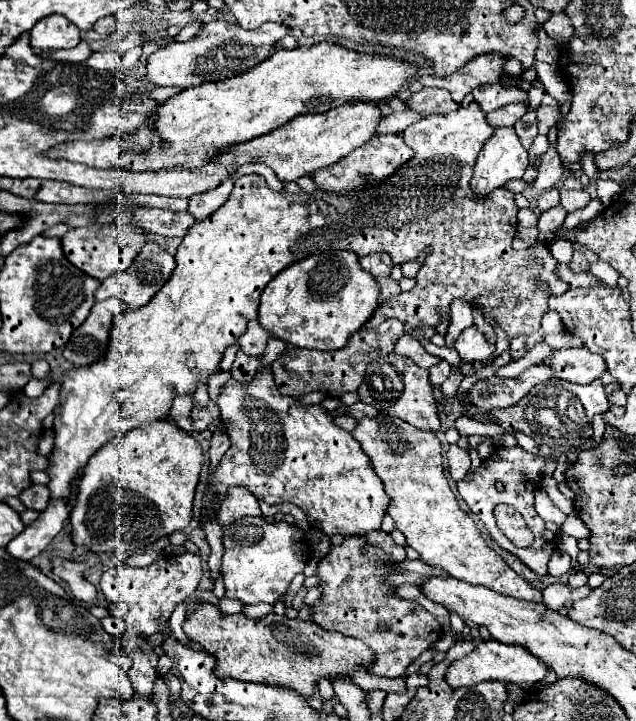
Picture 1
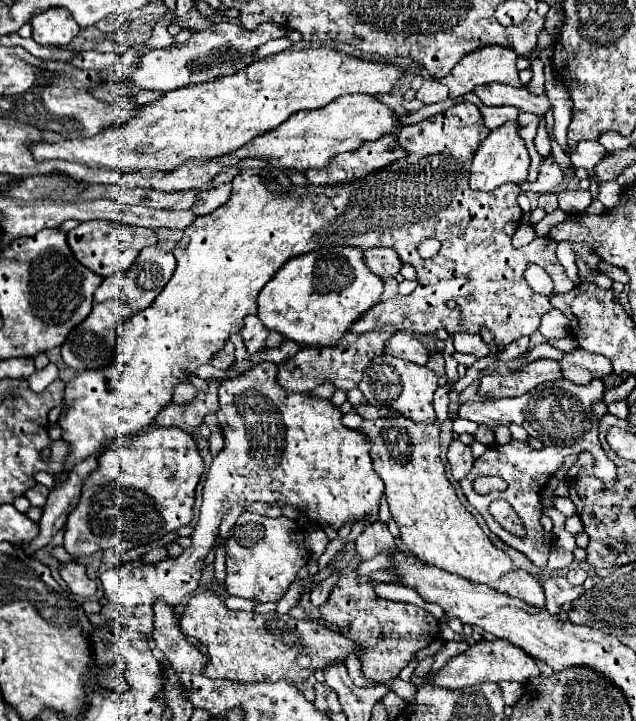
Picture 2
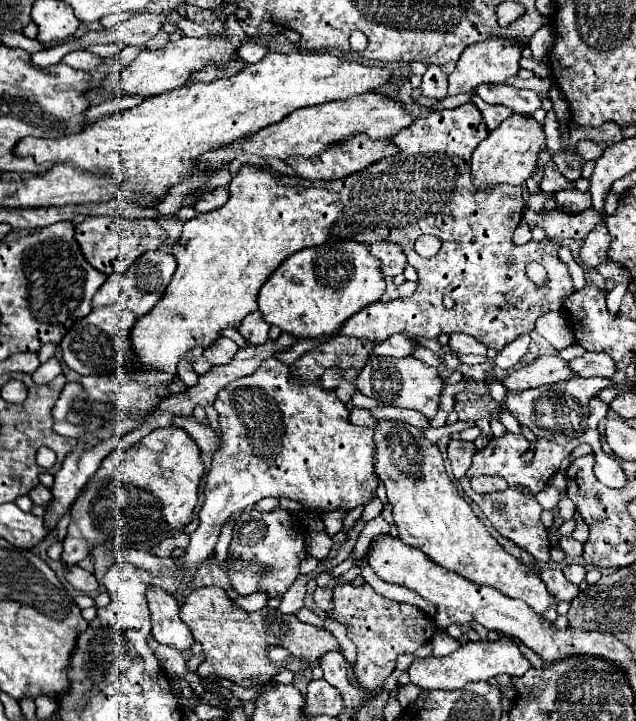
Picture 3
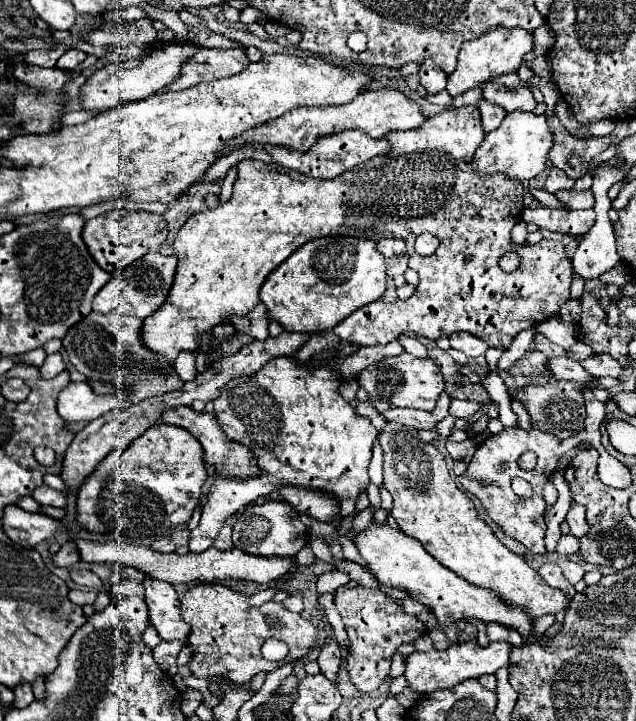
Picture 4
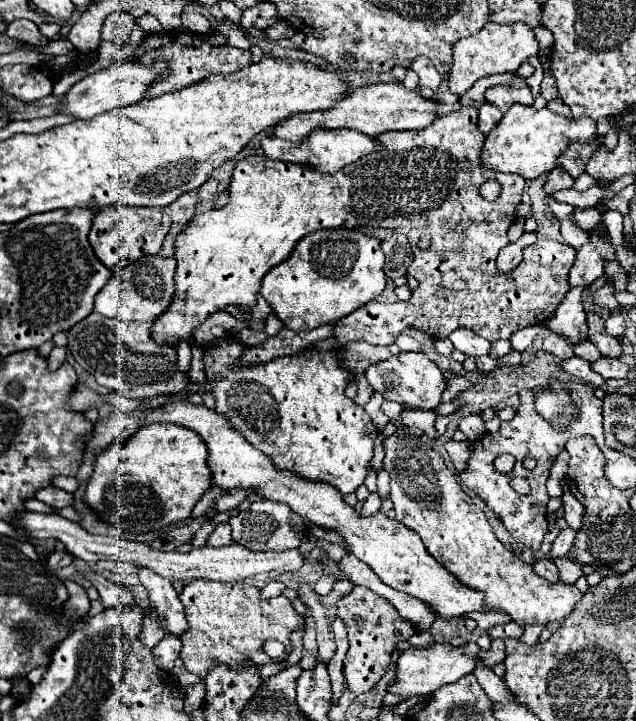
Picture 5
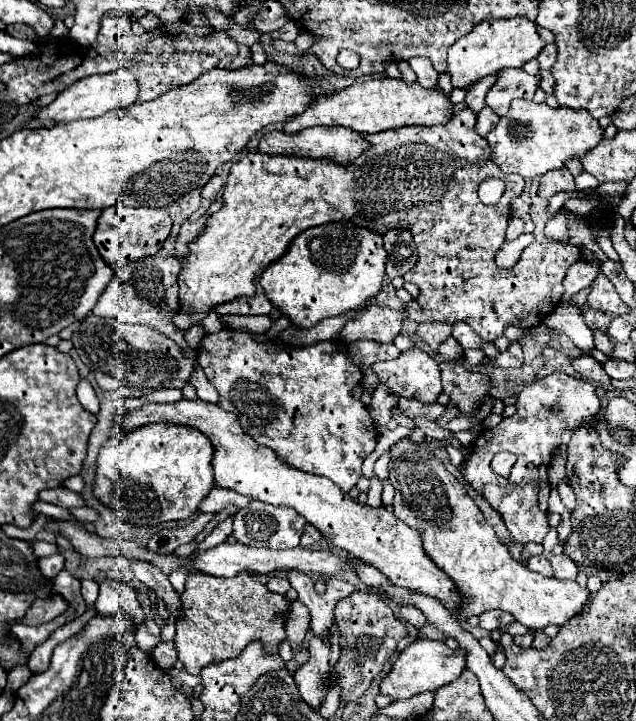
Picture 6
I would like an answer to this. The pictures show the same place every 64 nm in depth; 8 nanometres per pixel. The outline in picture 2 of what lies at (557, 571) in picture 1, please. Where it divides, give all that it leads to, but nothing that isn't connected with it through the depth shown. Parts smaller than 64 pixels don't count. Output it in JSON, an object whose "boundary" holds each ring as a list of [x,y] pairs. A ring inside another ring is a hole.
{"boundary":[[[552,548],[550,552],[550,560],[548,560],[548,568],[554,572],[560,572],[564,568],[570,566],[570,562],[574,560],[574,554],[564,550],[564,548]]]}

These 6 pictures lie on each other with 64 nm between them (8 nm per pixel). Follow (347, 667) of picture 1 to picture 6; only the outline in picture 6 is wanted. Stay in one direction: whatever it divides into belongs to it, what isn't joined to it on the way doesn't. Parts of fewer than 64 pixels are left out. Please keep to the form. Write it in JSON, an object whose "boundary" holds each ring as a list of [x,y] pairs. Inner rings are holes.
{"boundary":[[[188,576],[186,590],[180,596],[182,600],[182,618],[176,622],[176,646],[178,646],[178,660],[184,664],[188,674],[198,676],[200,670],[212,662],[222,662],[228,658],[240,656],[240,652],[252,644],[260,642],[264,648],[274,646],[274,642],[286,640],[286,620],[290,614],[288,602],[284,596],[276,596],[268,592],[264,584],[258,582],[256,576],[236,576],[236,580],[216,580],[216,576]]]}

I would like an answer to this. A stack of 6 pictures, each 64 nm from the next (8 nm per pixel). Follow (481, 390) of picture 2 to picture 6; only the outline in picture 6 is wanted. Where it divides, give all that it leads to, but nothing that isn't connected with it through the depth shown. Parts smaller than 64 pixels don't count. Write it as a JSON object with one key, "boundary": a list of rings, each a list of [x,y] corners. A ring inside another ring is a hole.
{"boundary":[[[578,356],[572,360],[572,368],[584,378],[584,380],[590,380],[594,384],[600,384],[602,388],[608,388],[610,384],[610,378],[604,376],[604,370],[600,368],[600,362],[596,362],[594,358],[590,356]]]}

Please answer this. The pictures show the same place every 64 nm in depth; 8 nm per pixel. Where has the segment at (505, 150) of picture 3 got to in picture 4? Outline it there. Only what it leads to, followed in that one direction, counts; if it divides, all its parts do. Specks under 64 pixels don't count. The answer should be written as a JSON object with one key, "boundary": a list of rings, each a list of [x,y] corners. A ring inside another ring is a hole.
{"boundary":[[[516,110],[516,112],[510,112],[494,132],[486,134],[484,142],[480,144],[480,148],[474,154],[472,166],[478,176],[488,176],[488,174],[500,172],[512,180],[528,182],[544,170],[550,148],[552,148],[552,134],[548,130],[546,114],[536,116],[532,112]]]}

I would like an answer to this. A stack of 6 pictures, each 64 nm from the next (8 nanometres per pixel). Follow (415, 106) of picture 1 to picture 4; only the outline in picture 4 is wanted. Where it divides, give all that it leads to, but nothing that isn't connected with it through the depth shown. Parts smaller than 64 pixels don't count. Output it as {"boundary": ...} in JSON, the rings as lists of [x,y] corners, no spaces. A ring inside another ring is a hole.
{"boundary":[[[430,58],[422,62],[418,74],[420,74],[420,84],[426,88],[428,94],[438,94],[446,88],[446,74]]]}

